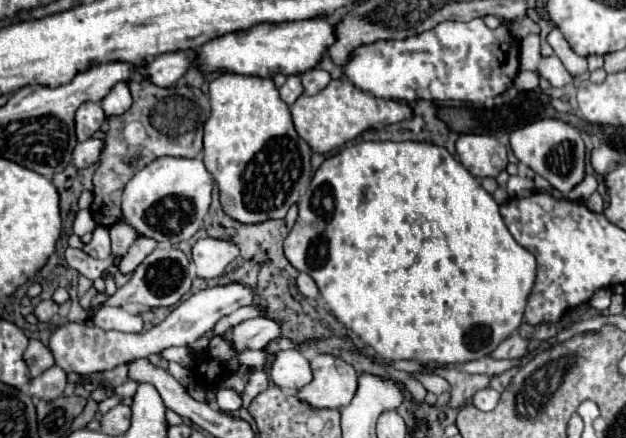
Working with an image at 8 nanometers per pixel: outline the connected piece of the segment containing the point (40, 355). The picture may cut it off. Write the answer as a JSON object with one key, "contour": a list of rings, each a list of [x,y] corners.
{"contour":[[[29,340],[29,346],[23,354],[27,368],[29,368],[29,378],[37,378],[39,374],[43,374],[47,368],[51,368],[55,362],[51,360],[51,352],[45,344],[41,344],[39,340]]]}

